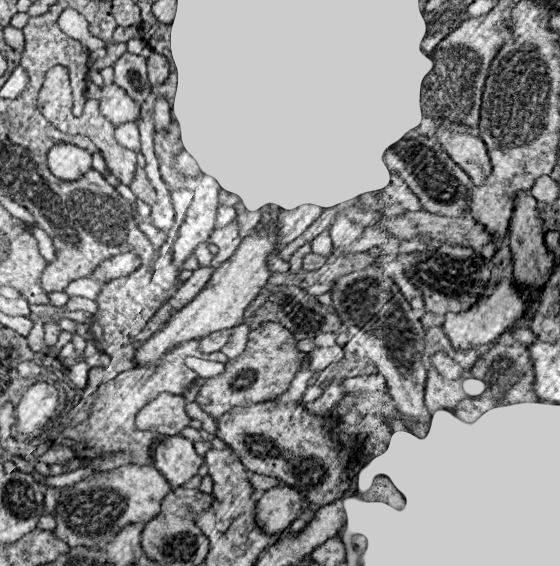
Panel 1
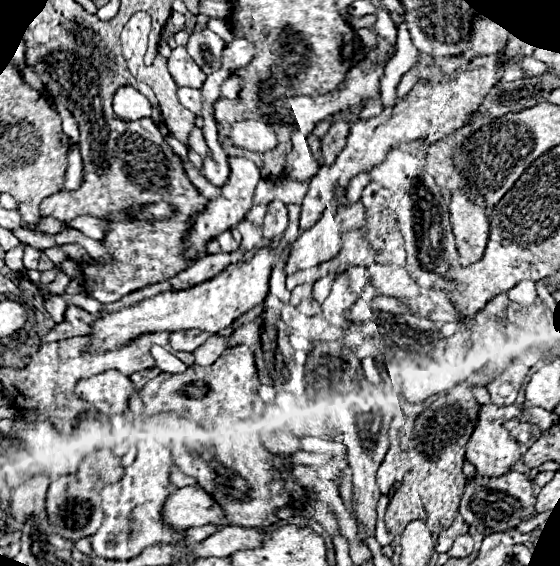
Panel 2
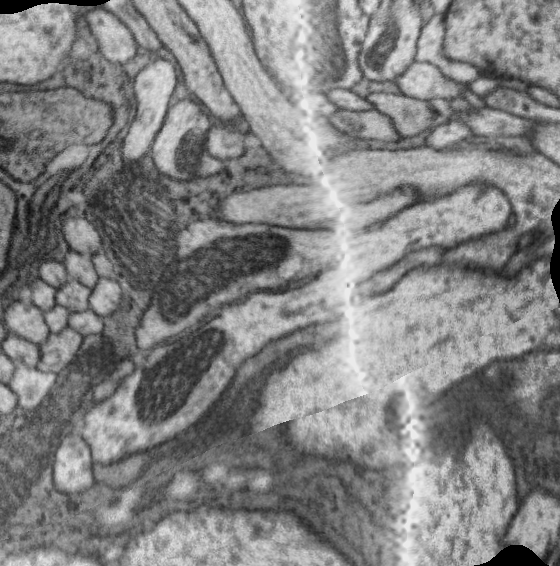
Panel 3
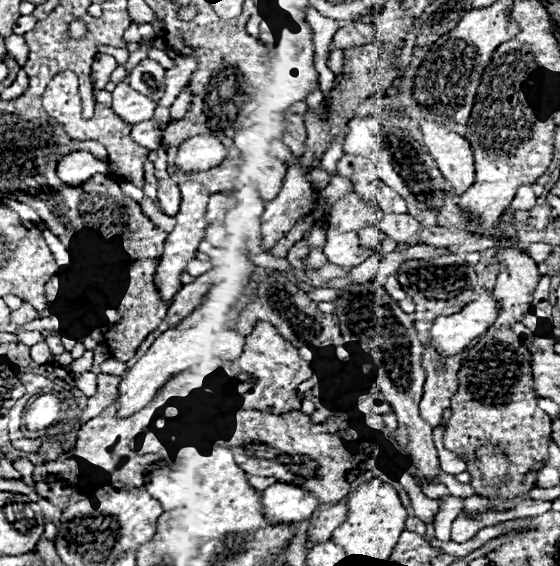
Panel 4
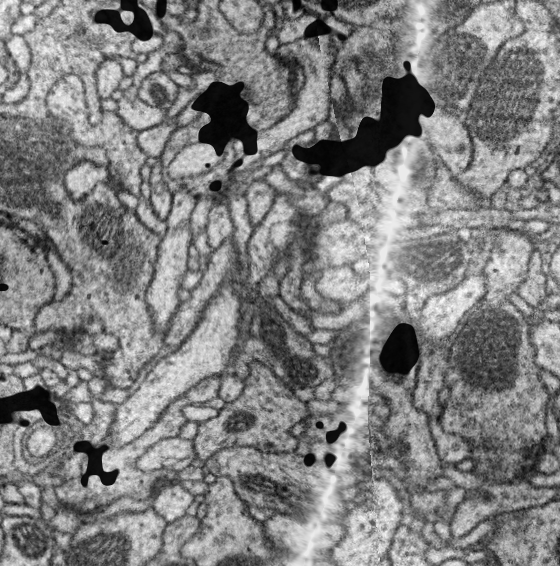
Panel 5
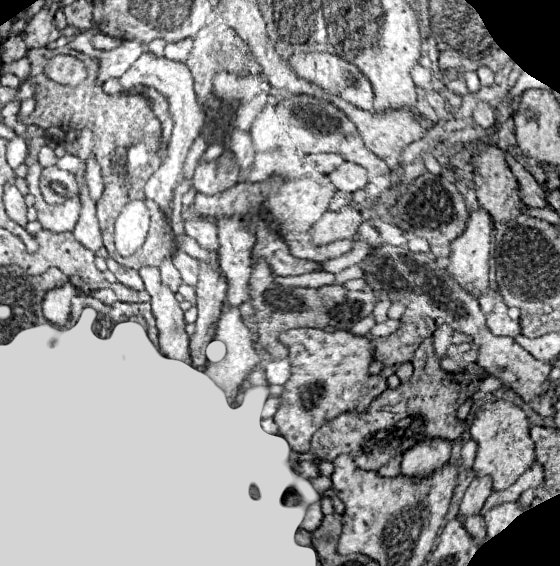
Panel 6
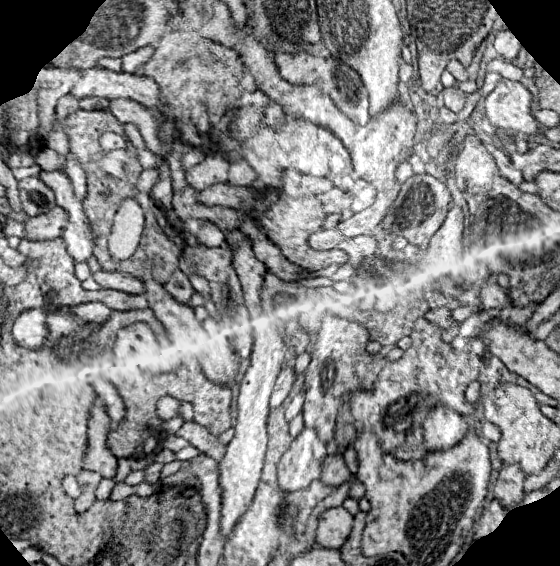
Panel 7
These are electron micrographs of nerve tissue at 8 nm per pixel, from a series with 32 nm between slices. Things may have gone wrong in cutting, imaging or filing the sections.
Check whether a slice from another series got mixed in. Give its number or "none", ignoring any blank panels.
3

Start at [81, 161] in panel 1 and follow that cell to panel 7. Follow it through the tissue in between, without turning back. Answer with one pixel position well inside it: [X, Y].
[31, 327]

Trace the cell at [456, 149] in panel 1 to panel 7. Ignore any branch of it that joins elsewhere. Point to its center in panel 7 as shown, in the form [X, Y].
[347, 88]

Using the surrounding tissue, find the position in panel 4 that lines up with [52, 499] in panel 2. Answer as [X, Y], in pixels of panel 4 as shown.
[141, 564]

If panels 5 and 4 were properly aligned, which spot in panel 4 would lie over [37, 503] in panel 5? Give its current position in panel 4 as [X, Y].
[28, 479]

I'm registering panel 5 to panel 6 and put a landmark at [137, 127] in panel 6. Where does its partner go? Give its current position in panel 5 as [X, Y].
[267, 92]

